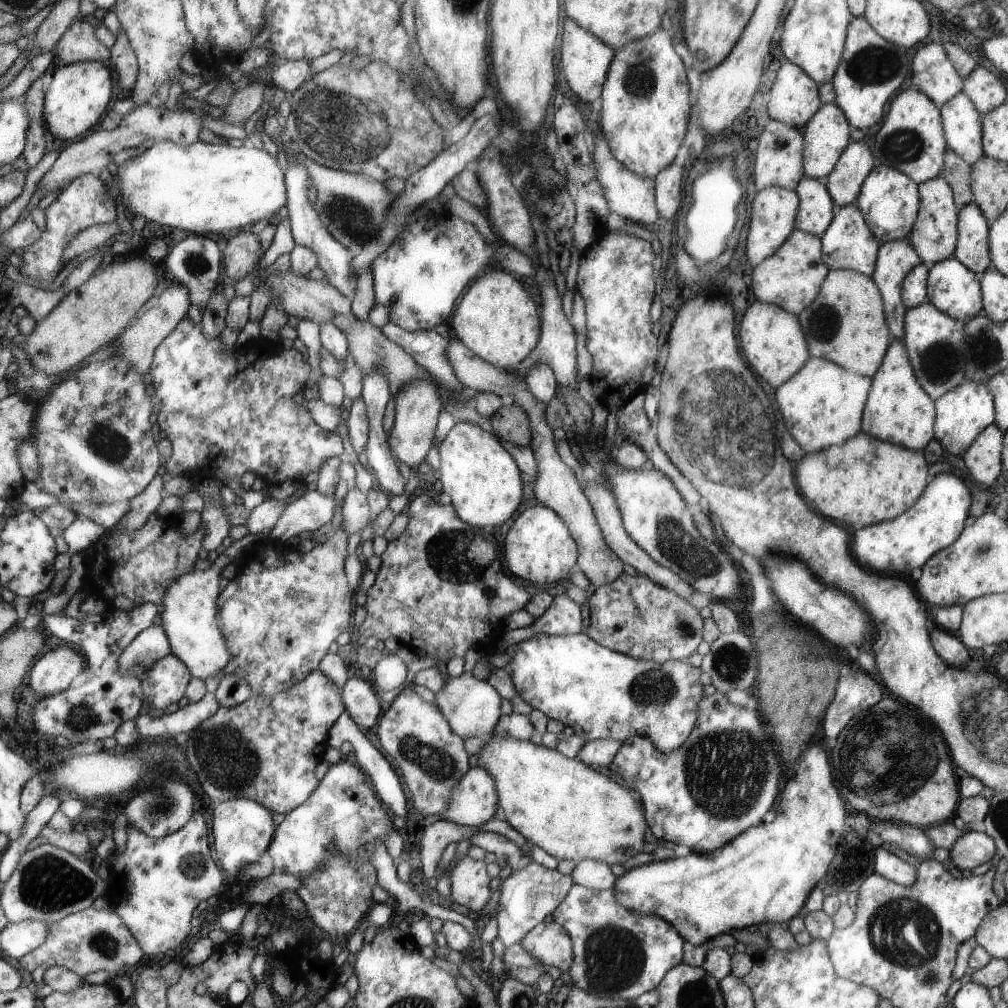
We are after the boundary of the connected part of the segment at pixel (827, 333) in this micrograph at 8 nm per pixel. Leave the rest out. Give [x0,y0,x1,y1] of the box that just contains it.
[799,269,891,377]

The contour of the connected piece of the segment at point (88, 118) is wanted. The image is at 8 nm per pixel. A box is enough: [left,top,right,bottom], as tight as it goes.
[46,61,114,139]

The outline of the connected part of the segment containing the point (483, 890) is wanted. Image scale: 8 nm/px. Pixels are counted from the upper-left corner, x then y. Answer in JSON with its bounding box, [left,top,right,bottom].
[435,853,490,912]

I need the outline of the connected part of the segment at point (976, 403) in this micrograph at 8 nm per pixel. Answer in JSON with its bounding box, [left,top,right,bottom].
[936,380,995,454]

